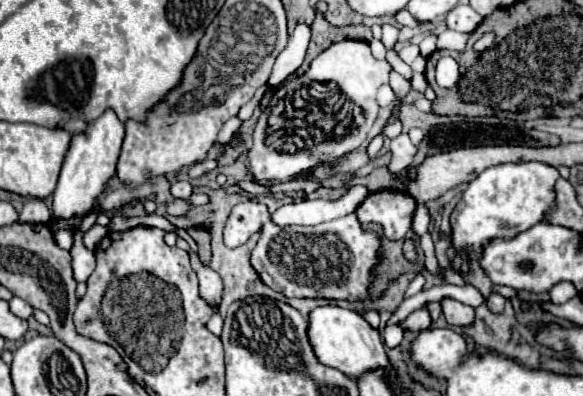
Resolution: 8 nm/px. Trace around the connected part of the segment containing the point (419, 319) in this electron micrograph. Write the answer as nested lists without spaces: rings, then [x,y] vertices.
[[[415,311],[407,317],[405,325],[421,325],[421,329],[429,329],[431,327],[431,315],[429,315],[429,311]]]

